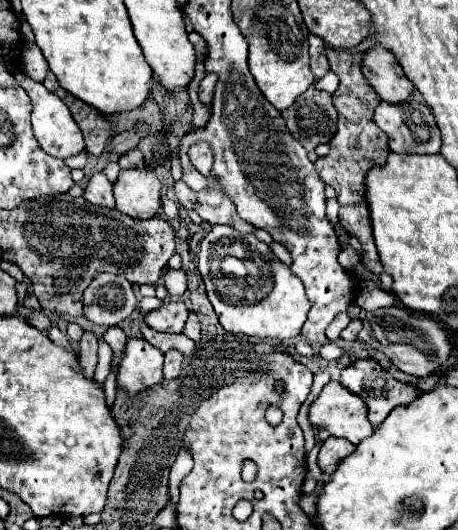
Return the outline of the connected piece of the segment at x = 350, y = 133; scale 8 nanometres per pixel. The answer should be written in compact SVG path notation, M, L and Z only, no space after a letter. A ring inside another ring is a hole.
M327 48L327 58L331 64L331 70L339 76L339 88L333 92L333 104L339 114L337 120L337 132L329 140L329 154L319 156L315 160L315 170L319 178L333 186L337 190L337 200L339 200L339 222L345 228L347 234L355 236L361 242L363 248L363 266L379 276L383 272L383 266L379 262L375 244L373 244L373 234L369 228L369 212L365 210L365 172L369 164L383 164L389 156L389 142L385 132L373 124L373 112L381 104L381 98L375 96L373 88L367 84L367 78L361 74L361 54L349 54L349 52L339 52Z

